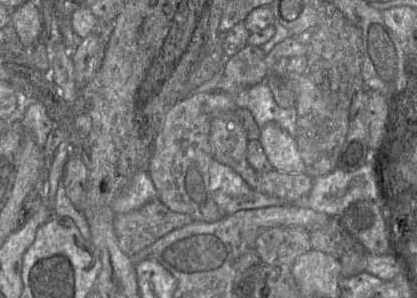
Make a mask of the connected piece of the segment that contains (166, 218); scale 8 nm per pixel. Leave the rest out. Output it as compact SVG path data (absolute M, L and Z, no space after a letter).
M156 198L135 211L115 215L114 229L120 248L131 257L171 231L192 222L189 215L170 210Z

